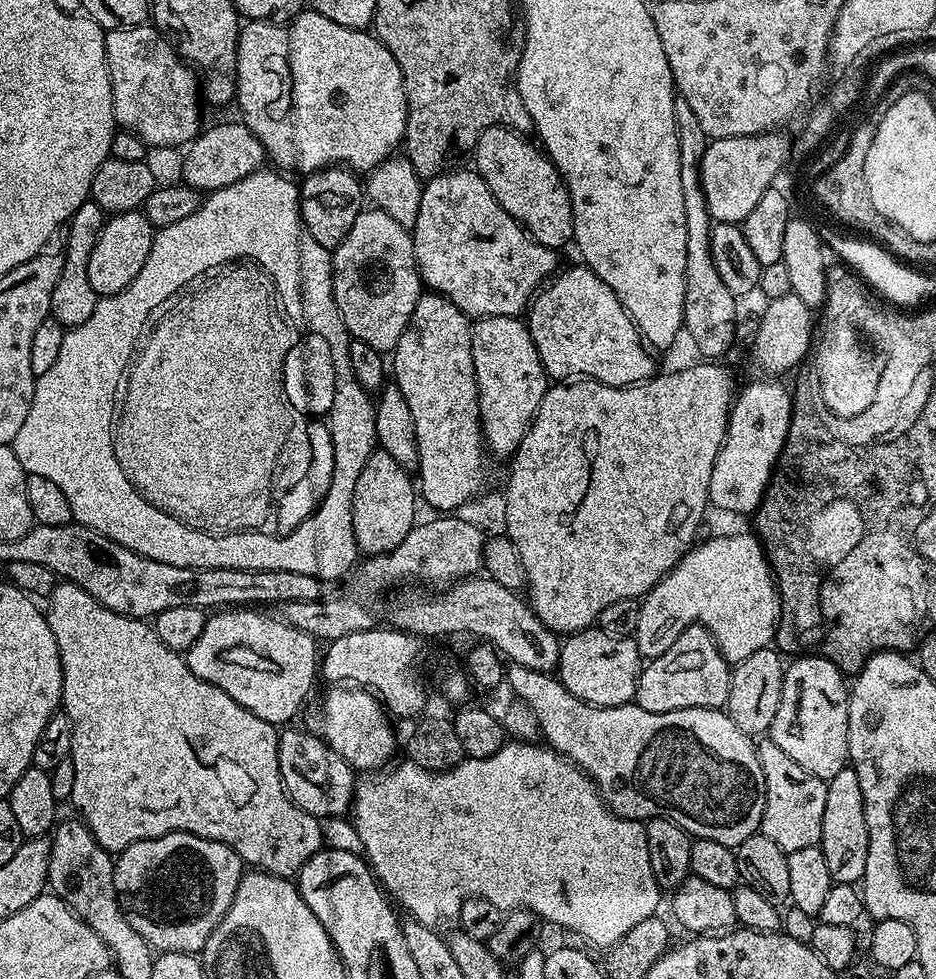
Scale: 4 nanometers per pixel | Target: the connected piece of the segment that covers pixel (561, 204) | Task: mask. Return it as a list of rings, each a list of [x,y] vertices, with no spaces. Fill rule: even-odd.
[[[487,128],[474,149],[474,171],[490,186],[490,194],[494,194],[502,210],[510,213],[533,240],[563,250],[573,243],[574,214],[568,187],[552,161],[528,138],[510,128]]]

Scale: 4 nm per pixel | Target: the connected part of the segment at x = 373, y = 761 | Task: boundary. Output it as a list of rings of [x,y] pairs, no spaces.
[[[332,686],[327,690],[329,692],[324,696],[324,705],[320,708],[319,735],[333,750],[342,754],[342,758],[346,758],[353,769],[383,769],[396,752],[396,732],[392,729],[393,721],[384,705],[367,688]]]

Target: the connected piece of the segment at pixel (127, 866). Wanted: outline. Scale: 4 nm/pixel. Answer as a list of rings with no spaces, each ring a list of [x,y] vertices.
[[[171,832],[158,838],[139,840],[122,849],[115,861],[114,886],[126,922],[130,922],[130,926],[134,926],[134,930],[138,930],[138,934],[142,934],[142,938],[146,938],[157,953],[203,953],[210,934],[218,922],[222,922],[226,910],[230,910],[238,882],[246,871],[244,861],[234,850],[230,850],[230,846],[189,832]]]

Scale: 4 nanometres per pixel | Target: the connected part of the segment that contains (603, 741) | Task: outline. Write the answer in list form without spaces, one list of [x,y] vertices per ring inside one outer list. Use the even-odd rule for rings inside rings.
[[[513,663],[507,665],[506,684],[507,687],[510,686],[517,692],[515,695],[520,702],[534,710],[534,715],[538,718],[543,743],[547,747],[553,748],[559,756],[567,758],[571,764],[578,765],[594,781],[596,789],[600,791],[600,796],[605,804],[617,816],[625,816],[628,820],[639,820],[641,822],[647,822],[656,816],[661,816],[678,826],[682,826],[685,832],[693,838],[722,842],[731,849],[735,849],[736,845],[746,842],[746,838],[759,833],[762,814],[766,806],[766,778],[762,774],[762,762],[758,762],[757,741],[753,737],[747,736],[742,730],[738,730],[738,726],[734,726],[734,722],[728,716],[727,711],[718,708],[691,708],[690,710],[670,710],[669,712],[647,712],[642,710],[642,706],[638,706],[635,702],[622,706],[610,706],[609,708],[595,708],[592,704],[582,702],[582,698],[574,698],[574,694],[570,694],[563,682],[553,673],[530,670],[526,666],[518,666]]]

